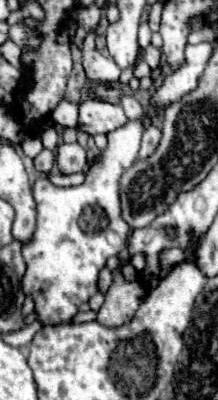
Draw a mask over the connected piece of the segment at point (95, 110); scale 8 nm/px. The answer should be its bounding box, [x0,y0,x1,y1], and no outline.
[62,101,128,143]

